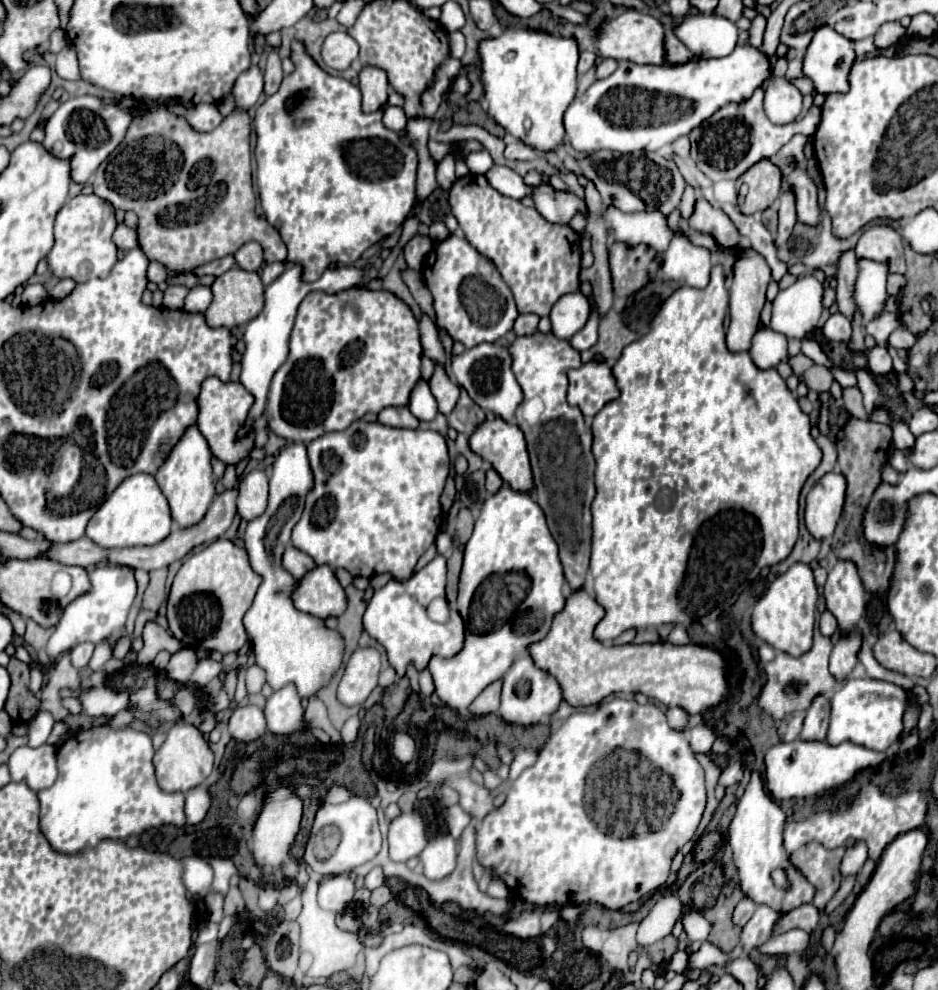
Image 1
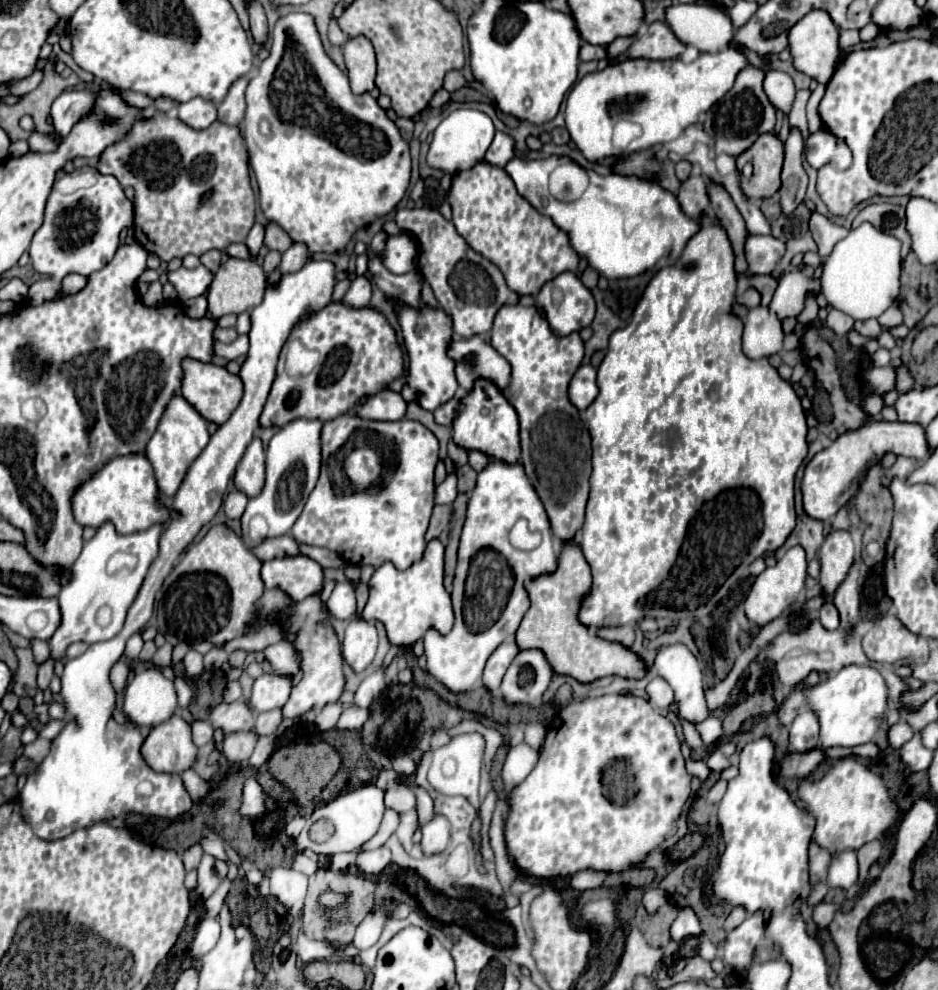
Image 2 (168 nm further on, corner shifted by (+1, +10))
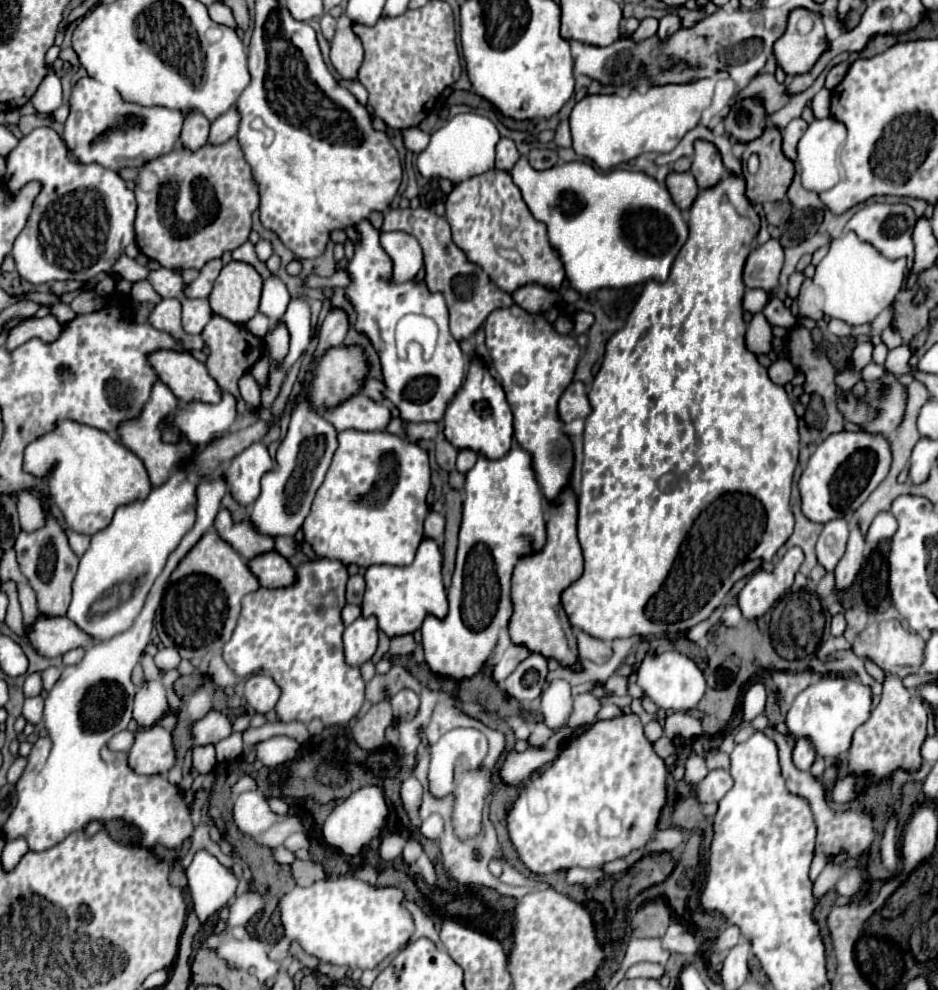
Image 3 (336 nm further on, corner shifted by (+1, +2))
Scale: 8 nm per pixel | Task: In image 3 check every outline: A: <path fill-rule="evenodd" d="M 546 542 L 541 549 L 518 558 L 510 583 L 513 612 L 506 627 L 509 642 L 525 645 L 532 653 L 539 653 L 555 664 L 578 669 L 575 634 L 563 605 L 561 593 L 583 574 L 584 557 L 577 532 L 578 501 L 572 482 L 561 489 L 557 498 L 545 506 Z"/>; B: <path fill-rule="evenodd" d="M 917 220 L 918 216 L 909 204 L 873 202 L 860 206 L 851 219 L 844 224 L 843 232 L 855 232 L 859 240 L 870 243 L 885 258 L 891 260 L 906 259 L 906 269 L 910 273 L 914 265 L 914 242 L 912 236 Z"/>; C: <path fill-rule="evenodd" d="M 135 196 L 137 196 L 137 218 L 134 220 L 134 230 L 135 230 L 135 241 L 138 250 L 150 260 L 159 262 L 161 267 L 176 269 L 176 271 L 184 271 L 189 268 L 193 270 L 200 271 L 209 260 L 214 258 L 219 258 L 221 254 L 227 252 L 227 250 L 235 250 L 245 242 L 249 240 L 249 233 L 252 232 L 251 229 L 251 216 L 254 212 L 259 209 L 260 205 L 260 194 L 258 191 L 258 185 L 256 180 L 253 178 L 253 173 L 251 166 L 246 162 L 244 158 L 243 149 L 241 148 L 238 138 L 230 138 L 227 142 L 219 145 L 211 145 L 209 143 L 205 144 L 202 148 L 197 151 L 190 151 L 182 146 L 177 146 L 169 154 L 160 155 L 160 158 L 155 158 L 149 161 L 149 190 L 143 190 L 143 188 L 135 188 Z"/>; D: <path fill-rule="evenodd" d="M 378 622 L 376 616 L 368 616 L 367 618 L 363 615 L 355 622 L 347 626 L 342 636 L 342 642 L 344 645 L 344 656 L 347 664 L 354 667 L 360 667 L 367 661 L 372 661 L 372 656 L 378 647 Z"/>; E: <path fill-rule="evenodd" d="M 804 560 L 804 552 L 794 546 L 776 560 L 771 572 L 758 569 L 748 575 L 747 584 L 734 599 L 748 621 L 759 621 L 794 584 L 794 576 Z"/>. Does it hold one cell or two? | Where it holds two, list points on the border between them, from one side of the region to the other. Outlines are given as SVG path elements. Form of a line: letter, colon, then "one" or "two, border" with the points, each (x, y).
A: one
B: one
C: one
D: one
E: one

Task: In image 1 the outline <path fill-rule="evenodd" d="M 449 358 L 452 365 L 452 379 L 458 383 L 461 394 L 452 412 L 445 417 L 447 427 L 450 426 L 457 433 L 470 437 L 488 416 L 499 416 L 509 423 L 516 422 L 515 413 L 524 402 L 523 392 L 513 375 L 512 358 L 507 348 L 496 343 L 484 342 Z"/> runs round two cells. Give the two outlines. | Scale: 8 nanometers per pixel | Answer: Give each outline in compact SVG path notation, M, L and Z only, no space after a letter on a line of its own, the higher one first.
M484 342L449 358L452 365L452 379L458 383L460 389L466 391L473 402L478 404L488 416L499 416L509 423L516 422L515 413L524 402L523 392L513 375L512 358L507 348L496 343Z
M461 389L458 403L445 418L447 419L447 427L450 426L457 433L470 437L477 426L482 424L487 417L487 413L471 400L465 390Z

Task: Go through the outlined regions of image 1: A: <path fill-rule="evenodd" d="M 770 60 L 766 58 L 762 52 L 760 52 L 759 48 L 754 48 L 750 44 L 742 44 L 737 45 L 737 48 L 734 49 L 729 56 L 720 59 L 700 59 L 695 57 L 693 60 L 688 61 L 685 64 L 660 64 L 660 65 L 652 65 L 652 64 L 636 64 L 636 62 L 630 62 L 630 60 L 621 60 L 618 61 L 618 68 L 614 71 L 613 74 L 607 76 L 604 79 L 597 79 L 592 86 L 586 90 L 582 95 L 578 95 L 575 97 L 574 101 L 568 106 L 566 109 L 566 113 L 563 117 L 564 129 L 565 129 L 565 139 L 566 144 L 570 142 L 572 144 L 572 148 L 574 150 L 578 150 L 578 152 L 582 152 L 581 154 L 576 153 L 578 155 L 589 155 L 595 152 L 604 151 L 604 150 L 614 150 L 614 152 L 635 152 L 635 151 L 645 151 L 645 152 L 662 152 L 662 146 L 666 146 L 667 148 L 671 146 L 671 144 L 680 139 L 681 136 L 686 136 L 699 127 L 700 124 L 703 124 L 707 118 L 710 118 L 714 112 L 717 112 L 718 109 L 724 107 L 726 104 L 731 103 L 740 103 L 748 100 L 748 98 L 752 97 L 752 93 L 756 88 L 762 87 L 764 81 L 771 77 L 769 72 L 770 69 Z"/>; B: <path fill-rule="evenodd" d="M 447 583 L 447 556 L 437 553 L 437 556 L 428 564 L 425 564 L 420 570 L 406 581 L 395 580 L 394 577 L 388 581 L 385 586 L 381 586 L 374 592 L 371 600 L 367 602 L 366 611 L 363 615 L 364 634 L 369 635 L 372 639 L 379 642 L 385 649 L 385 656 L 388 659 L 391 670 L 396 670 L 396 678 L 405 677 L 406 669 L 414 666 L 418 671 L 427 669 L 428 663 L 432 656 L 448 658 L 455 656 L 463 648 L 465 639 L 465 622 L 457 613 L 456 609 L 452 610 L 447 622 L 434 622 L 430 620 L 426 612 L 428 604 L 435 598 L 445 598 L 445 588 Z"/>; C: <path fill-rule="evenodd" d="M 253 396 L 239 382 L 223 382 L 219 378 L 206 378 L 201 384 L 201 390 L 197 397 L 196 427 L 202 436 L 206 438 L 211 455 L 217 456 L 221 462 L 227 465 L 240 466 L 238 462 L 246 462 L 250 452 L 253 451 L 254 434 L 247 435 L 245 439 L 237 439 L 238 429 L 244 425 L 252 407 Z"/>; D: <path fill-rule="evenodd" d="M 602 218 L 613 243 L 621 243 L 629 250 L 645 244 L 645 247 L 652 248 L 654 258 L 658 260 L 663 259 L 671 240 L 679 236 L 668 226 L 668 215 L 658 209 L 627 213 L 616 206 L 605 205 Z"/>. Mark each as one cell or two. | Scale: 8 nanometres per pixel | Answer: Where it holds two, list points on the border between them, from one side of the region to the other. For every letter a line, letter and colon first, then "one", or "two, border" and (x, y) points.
A: one
B: one
C: one
D: one

